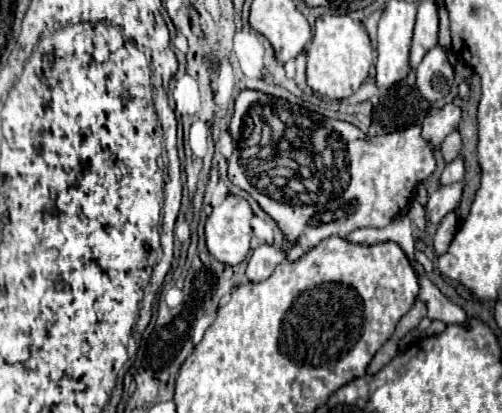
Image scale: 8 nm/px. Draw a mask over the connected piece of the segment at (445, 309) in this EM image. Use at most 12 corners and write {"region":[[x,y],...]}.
{"region":[[418,272],[418,300],[430,320],[464,324],[466,312],[452,304],[426,274]]}

